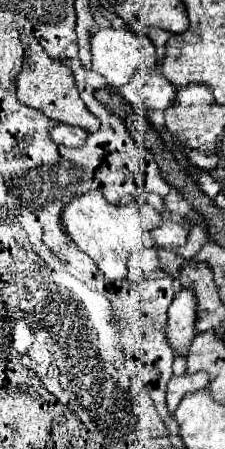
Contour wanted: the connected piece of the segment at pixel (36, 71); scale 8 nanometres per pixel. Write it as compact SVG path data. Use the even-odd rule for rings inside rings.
M22 35L20 41L24 45L24 61L22 61L22 69L16 77L16 97L18 97L18 101L24 103L26 107L42 111L52 121L76 125L76 127L86 129L88 133L98 131L100 121L98 121L98 117L94 117L86 109L84 101L80 99L72 71L64 63L60 63L58 59L50 59L44 53L42 45L36 41L34 35Z

